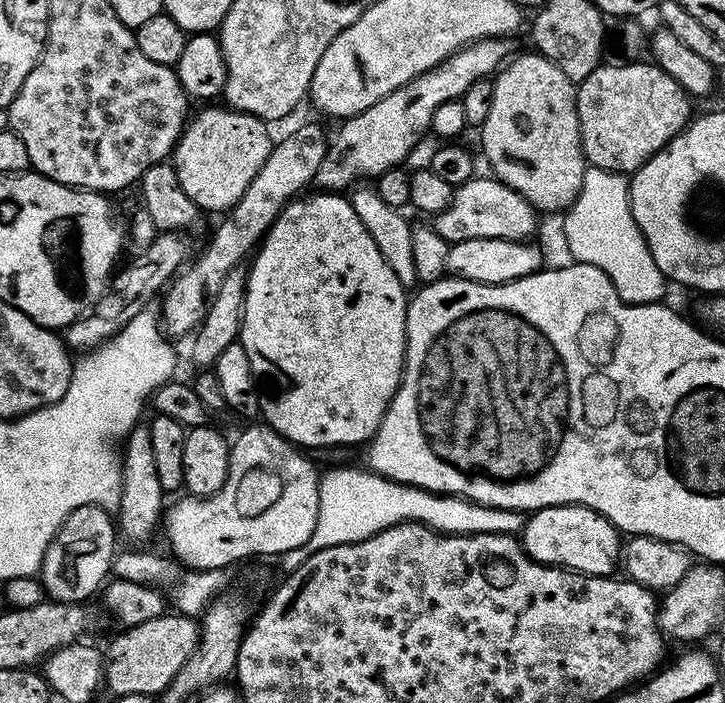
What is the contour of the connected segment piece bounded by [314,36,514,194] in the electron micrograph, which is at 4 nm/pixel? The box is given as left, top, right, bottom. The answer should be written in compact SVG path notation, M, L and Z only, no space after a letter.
M488 36L485 40L475 40L473 44L465 44L453 56L447 56L438 67L431 68L429 72L423 72L421 76L415 76L414 79L403 84L398 90L394 90L383 96L378 102L374 102L374 106L359 112L357 116L347 117L341 123L344 125L337 130L336 137L333 140L331 137L326 154L322 158L322 166L318 166L318 174L314 181L315 187L318 186L320 188L317 189L327 190L332 194L340 194L345 191L343 188L349 187L348 189L351 189L358 182L355 180L362 176L380 178L383 177L386 170L403 165L404 159L411 154L420 131L423 128L424 130L431 129L434 110L438 110L438 106L442 106L442 102L459 100L466 94L466 90L470 90L470 86L474 86L474 82L495 77L496 73L507 65L513 55L512 42L508 38Z

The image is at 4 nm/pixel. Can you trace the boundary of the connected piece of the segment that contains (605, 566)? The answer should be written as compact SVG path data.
M556 504L525 519L522 547L530 559L540 564L585 572L588 576L612 576L622 560L622 533L606 517L584 504Z

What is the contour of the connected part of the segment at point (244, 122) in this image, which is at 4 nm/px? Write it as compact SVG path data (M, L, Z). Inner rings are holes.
M204 106L200 113L193 115L188 123L184 125L184 133L176 148L171 154L170 163L176 169L178 182L182 190L196 203L197 209L208 212L227 213L242 198L246 186L262 170L270 151L270 139L264 133L265 121L259 120L245 112L229 110L227 107L212 108L216 106Z

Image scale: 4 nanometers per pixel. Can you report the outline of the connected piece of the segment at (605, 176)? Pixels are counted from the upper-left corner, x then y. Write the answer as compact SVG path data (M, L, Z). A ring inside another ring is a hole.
M585 167L584 181L576 200L563 215L564 242L575 263L598 266L607 274L615 292L627 304L659 303L668 282L649 250L636 220L633 218L630 180L627 175Z

